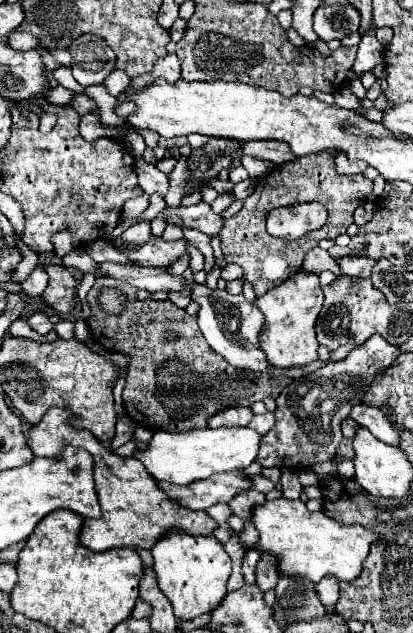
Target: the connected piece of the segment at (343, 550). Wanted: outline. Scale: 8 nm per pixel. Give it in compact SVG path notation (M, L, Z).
M285 497L267 501L253 509L253 523L261 533L257 549L263 553L273 553L279 557L279 567L283 575L305 577L319 583L323 577L331 575L337 581L351 583L361 575L363 563L369 555L369 547L377 541L377 533L363 525L347 525L327 517L323 511L311 513L303 501L289 501Z

